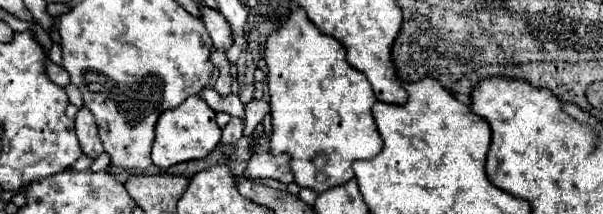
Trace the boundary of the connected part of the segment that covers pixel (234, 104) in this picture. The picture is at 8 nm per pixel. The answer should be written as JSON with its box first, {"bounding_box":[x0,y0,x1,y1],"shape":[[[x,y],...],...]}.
{"bounding_box":[200,89,244,119],"shape":[[[204,89],[204,91],[200,91],[200,97],[218,113],[218,111],[224,111],[224,113],[228,113],[228,115],[232,115],[232,117],[240,117],[240,119],[244,119],[244,105],[242,105],[242,101],[240,101],[240,97],[238,95],[226,95],[226,97],[220,97],[214,89]]]}

